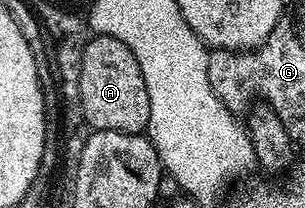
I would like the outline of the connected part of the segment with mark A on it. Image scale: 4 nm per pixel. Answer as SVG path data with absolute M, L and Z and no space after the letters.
M99 33L86 40L81 57L80 91L84 124L91 131L116 131L126 135L146 132L149 89L145 89L145 77L141 65L137 65L137 57L133 57L122 39Z

